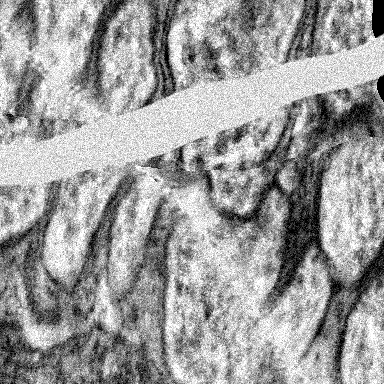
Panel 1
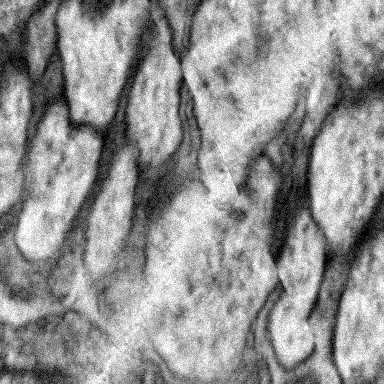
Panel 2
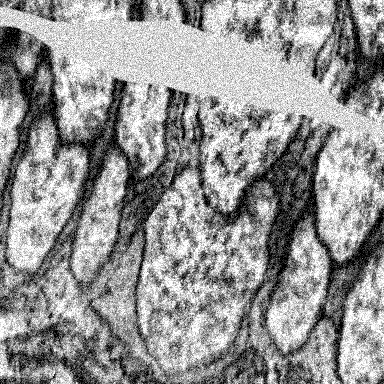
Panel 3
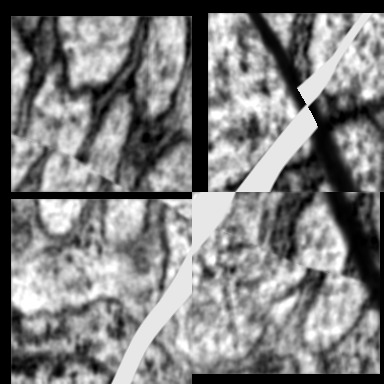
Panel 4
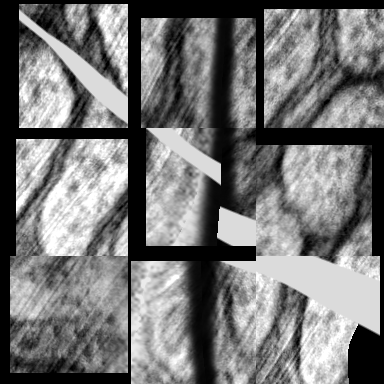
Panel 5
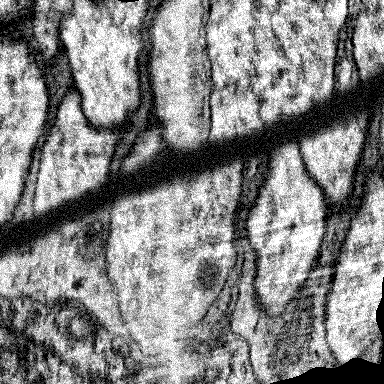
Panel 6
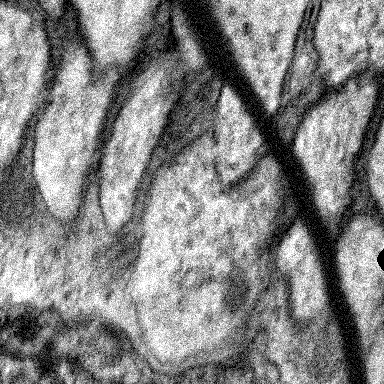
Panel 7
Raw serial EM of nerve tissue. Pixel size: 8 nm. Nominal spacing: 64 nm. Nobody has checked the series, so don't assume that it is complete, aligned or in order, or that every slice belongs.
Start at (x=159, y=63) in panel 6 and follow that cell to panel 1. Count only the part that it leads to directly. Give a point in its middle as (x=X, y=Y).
(x=128, y=74)

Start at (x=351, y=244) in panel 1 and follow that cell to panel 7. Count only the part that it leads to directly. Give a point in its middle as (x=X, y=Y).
(x=319, y=166)

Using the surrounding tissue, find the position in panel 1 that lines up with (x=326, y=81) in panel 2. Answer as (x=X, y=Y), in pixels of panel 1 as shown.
(x=311, y=108)

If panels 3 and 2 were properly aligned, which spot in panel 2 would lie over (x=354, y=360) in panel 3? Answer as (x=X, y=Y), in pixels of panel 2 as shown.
(x=350, y=345)

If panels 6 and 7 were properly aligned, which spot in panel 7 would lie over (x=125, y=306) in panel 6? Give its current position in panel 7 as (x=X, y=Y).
(x=147, y=315)

